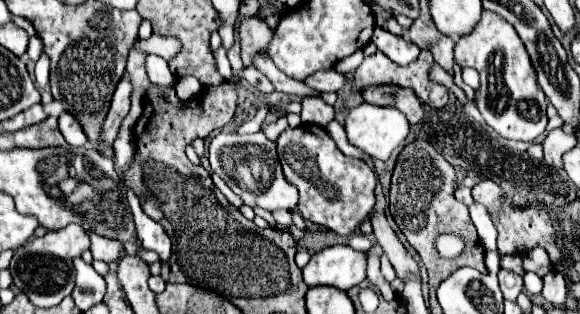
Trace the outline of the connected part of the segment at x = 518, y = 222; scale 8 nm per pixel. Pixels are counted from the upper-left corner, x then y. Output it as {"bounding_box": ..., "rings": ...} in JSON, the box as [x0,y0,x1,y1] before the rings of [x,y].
{"bounding_box":[473,180,561,262],"rings":[[[481,180],[479,184],[473,186],[473,198],[475,202],[487,206],[493,224],[499,230],[497,236],[497,248],[501,254],[523,254],[535,246],[541,246],[547,250],[551,262],[561,262],[561,250],[555,244],[555,230],[551,226],[551,218],[549,218],[549,210],[541,204],[529,204],[527,208],[513,208],[511,204],[503,202],[501,198],[501,190],[493,180]]]}

